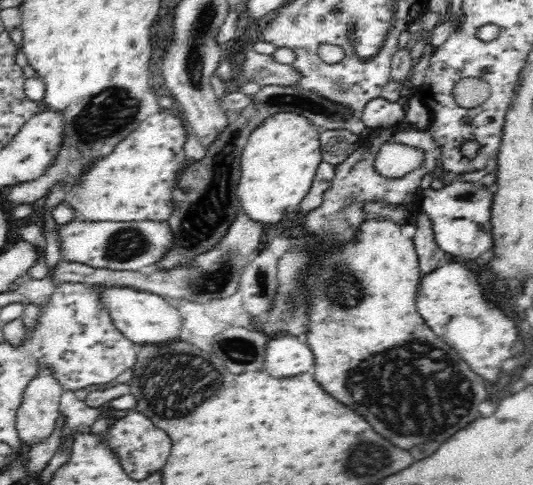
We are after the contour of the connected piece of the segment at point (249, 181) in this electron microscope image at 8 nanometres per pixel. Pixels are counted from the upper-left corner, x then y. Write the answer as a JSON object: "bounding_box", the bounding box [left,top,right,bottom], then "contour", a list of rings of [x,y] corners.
{"bounding_box":[240,111,326,225],"contour":[[[279,111],[264,118],[249,135],[240,161],[241,209],[264,225],[298,215],[298,207],[311,190],[322,158],[322,133],[326,129],[298,112]]]}

